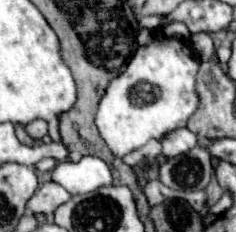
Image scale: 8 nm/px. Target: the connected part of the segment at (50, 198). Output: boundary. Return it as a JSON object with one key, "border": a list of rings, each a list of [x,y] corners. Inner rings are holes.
{"border":[[[48,182],[34,192],[34,196],[28,200],[26,208],[32,214],[52,214],[60,204],[64,204],[68,200],[70,200],[70,192],[66,192],[56,182]]]}

